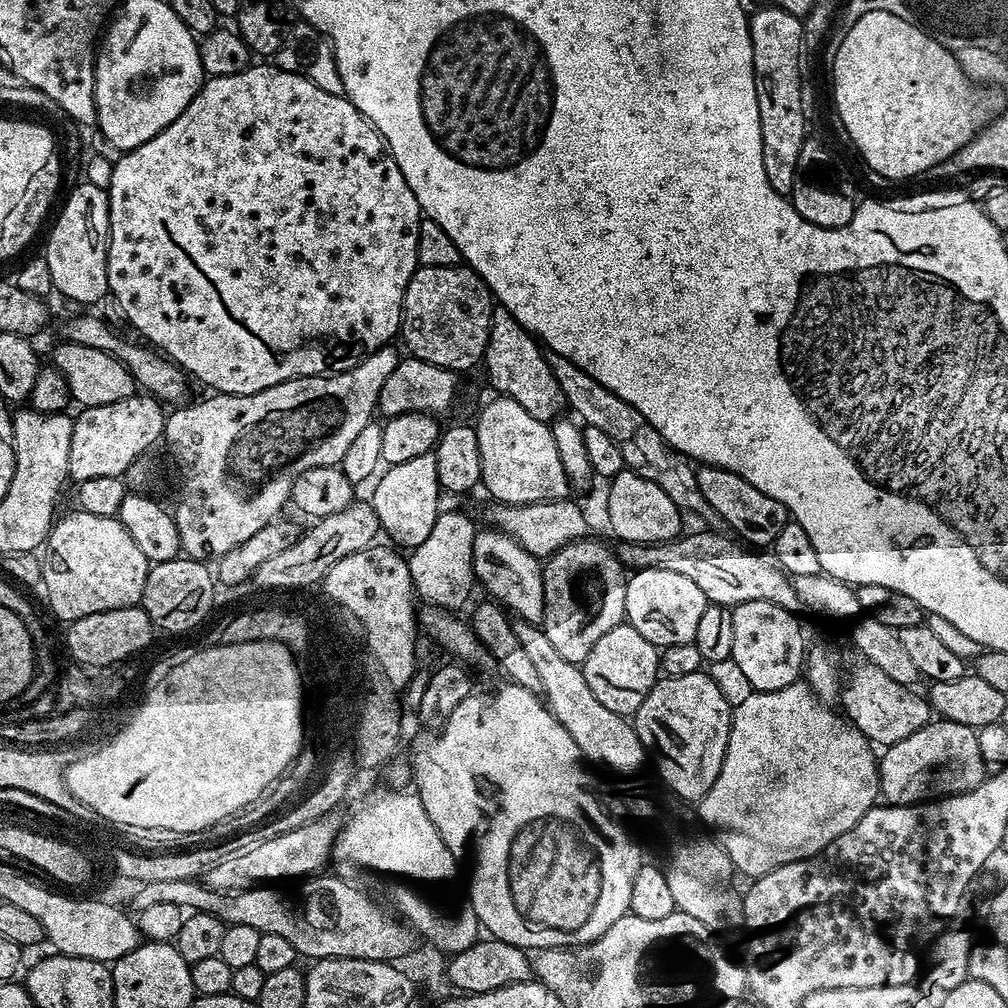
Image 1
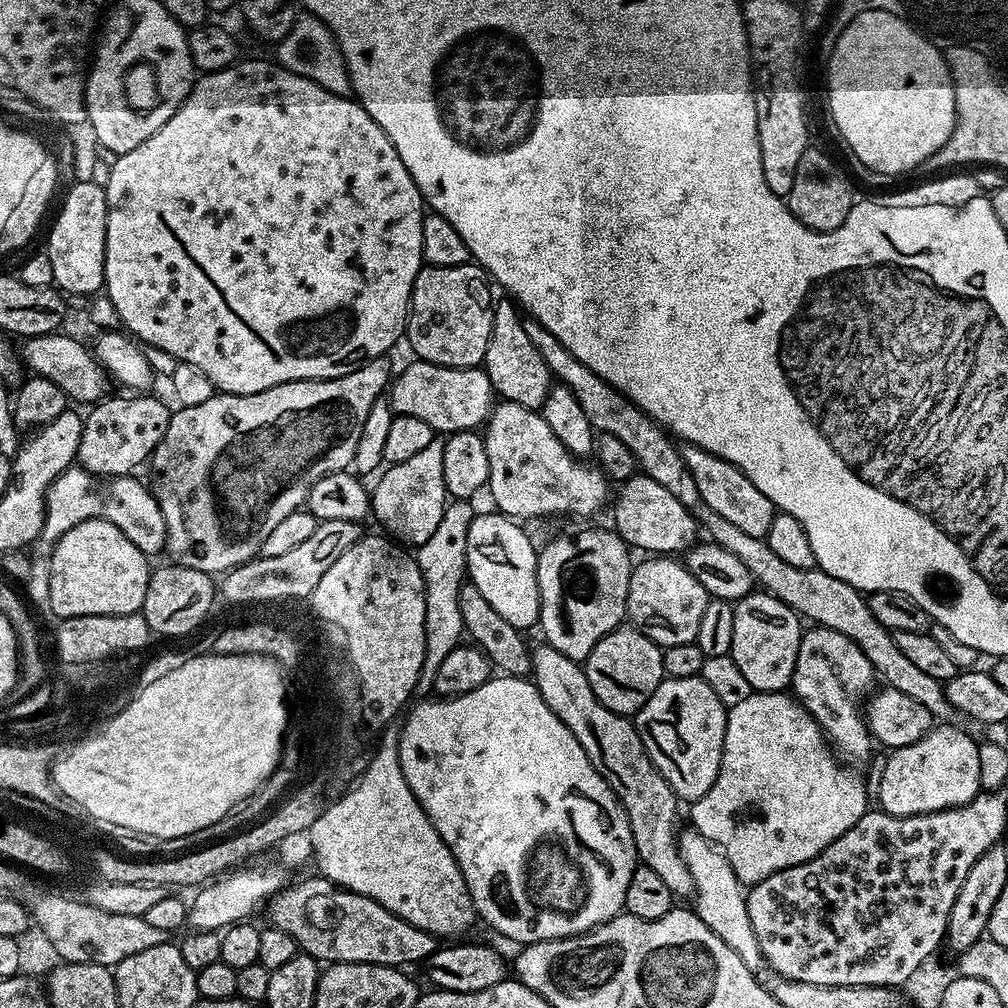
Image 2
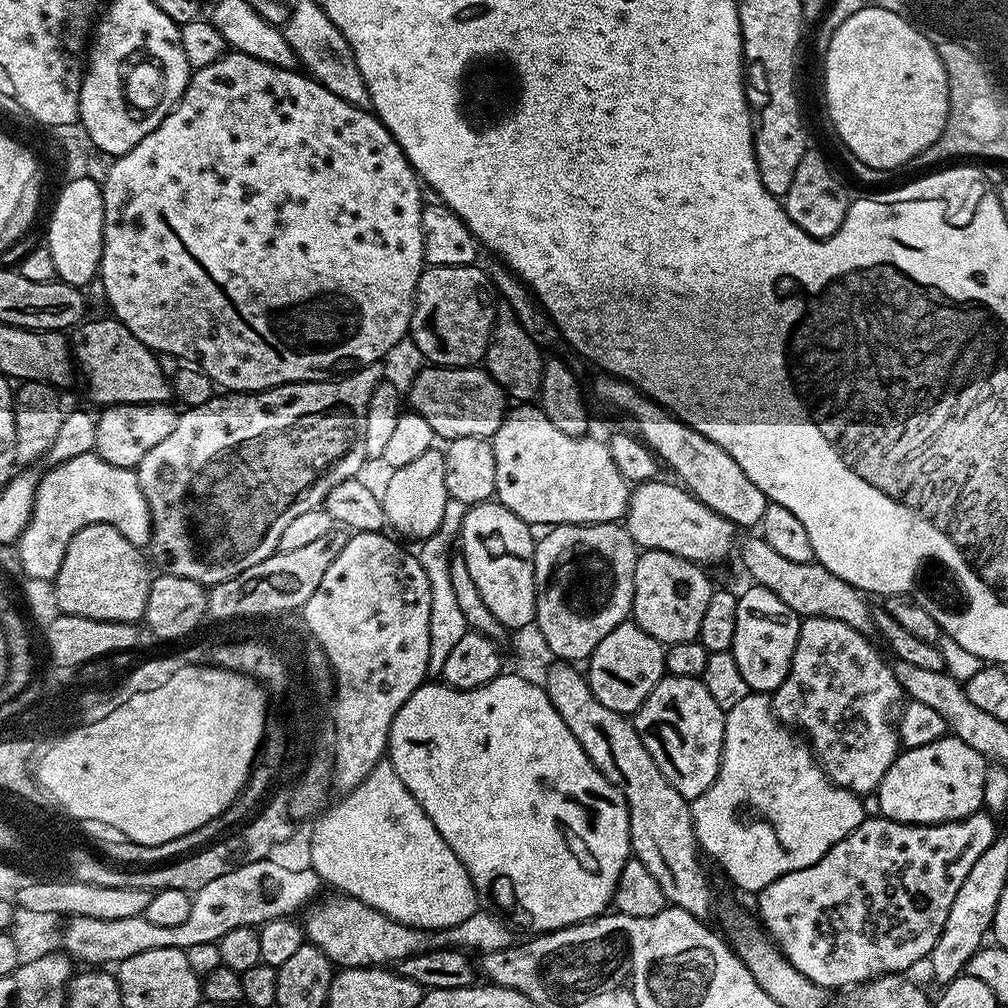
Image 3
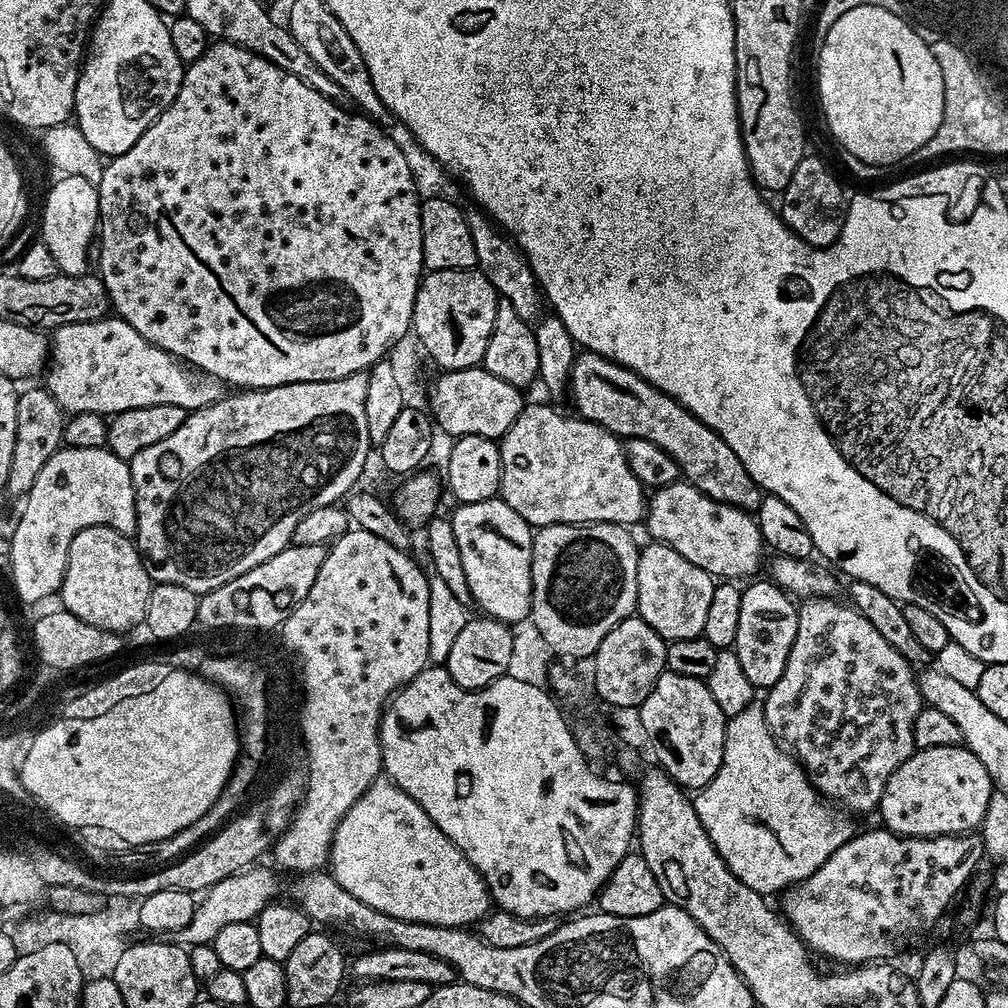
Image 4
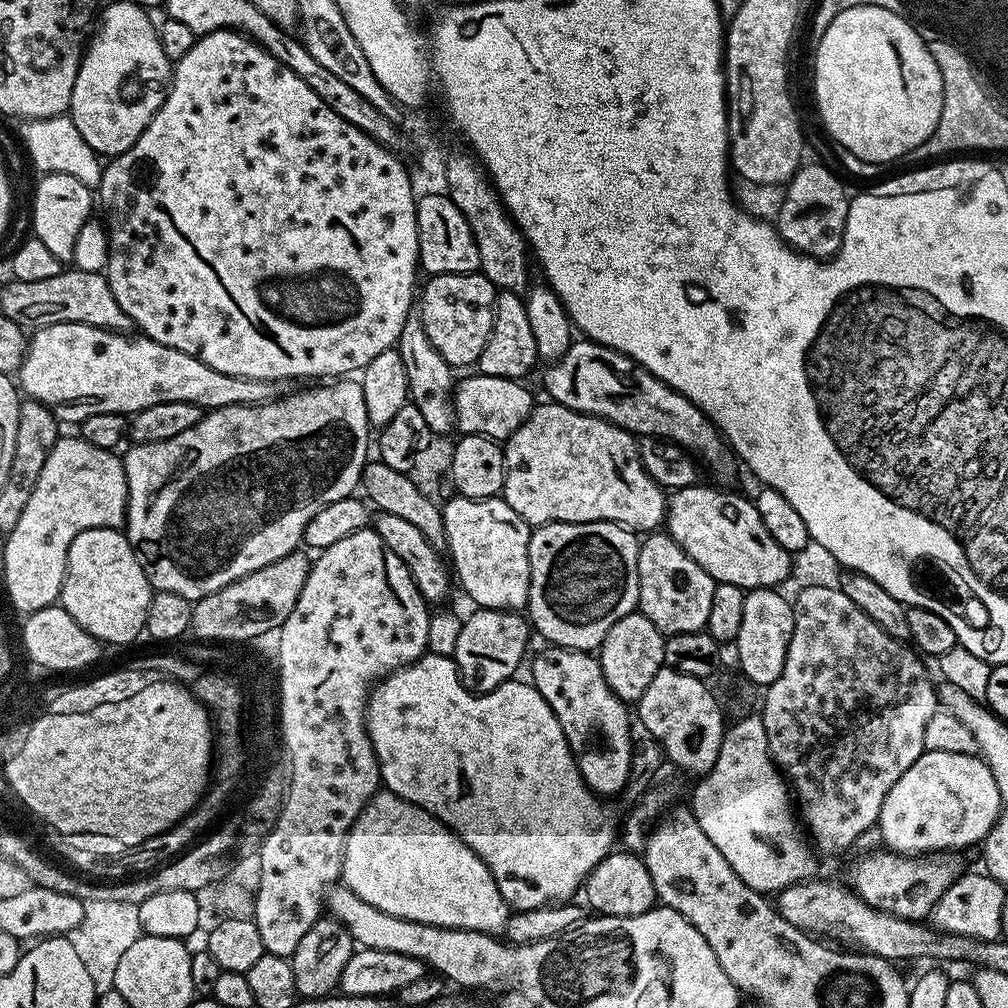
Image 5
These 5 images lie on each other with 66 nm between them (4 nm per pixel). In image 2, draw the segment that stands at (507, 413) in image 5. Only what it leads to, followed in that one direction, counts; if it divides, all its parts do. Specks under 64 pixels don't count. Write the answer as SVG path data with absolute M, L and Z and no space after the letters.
M419 358L394 376L386 399L395 415L422 418L436 434L479 429L491 416L494 407L492 383L483 367L447 368Z

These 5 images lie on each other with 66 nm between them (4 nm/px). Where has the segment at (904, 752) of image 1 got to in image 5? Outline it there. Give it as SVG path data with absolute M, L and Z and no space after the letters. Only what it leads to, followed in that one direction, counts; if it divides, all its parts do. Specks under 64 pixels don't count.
M923 752L918 762L914 762L914 766L890 786L890 794L886 794L886 802L882 802L878 825L885 849L904 856L944 854L949 850L960 850L956 848L968 848L971 844L979 845L1000 815L1002 805L997 783L979 755Z

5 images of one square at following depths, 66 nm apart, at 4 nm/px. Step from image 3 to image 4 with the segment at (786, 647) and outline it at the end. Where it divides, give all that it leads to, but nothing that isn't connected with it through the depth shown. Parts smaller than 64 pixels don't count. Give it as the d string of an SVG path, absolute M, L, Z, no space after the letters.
M756 578L749 588L742 591L742 607L738 614L738 638L734 651L742 664L742 671L756 690L767 690L782 678L782 670L786 670L786 658L790 658L790 646L794 646L794 634L798 634L798 608L793 597L768 578Z

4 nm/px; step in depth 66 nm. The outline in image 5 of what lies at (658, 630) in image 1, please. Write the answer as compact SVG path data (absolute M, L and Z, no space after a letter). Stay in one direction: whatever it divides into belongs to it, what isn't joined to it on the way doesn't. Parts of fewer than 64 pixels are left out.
M656 530L645 535L639 541L638 554L638 590L640 603L638 611L662 633L677 636L687 632L698 632L707 629L710 618L710 605L714 598L717 583L694 562L674 542L672 537L663 531Z

